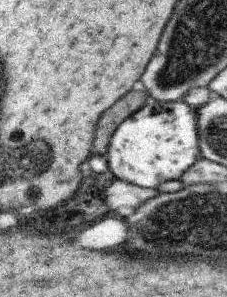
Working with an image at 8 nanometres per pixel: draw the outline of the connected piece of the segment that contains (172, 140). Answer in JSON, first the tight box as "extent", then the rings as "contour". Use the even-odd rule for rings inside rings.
{"extent":[105,100,201,188],"contour":[[[150,100],[146,107],[137,111],[133,117],[129,117],[117,129],[105,158],[109,171],[119,180],[124,180],[143,188],[155,188],[161,183],[165,183],[165,181],[180,180],[183,177],[183,173],[187,169],[191,169],[201,157],[197,108],[184,103],[184,101],[161,103]]]}

